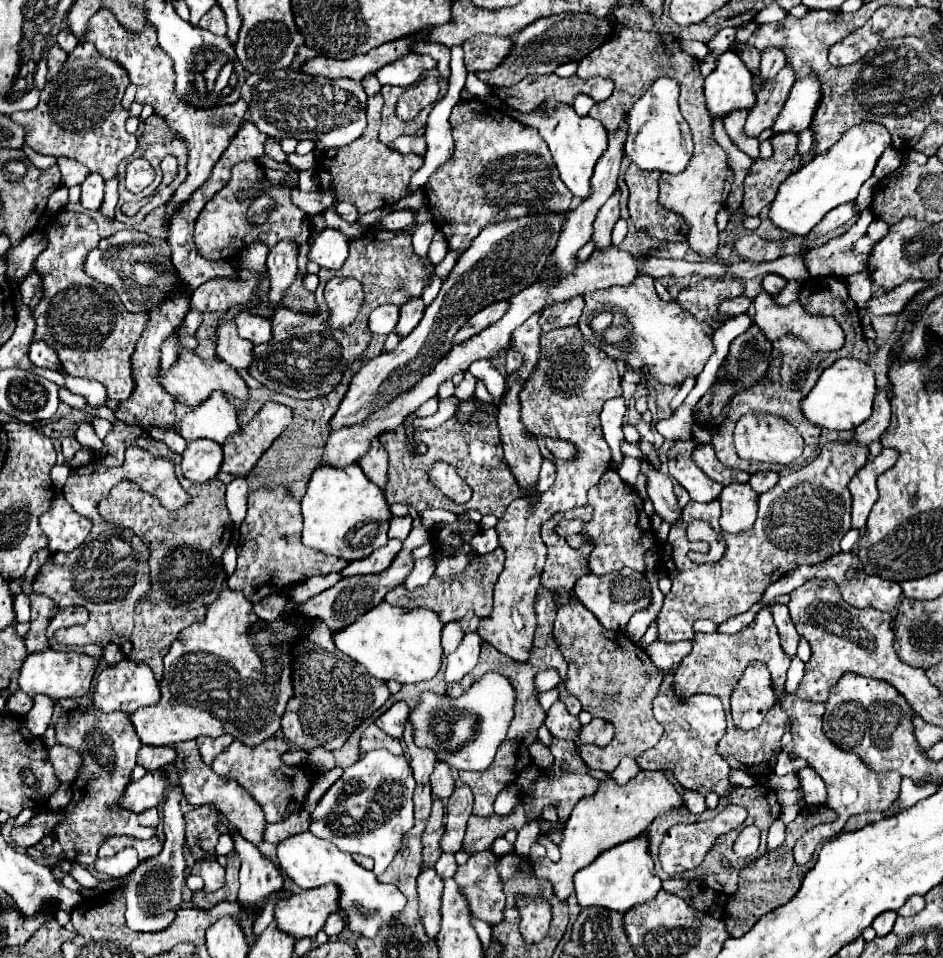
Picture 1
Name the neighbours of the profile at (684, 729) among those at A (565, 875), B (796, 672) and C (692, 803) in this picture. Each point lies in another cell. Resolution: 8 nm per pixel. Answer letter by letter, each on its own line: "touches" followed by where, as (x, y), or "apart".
A: touches (652, 769)
B: apart
C: touches (682, 784)

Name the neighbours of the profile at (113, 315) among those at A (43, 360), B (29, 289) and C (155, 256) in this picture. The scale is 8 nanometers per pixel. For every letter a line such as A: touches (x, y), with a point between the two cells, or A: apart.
A: touches (52, 348)
B: touches (41, 289)
C: touches (107, 284)

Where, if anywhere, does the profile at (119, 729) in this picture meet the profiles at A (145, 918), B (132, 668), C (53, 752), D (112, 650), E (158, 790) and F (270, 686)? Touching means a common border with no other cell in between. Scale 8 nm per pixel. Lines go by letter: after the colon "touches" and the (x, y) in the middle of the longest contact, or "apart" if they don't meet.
A: touches (124, 875)
B: touches (109, 712)
C: touches (78, 754)
D: apart
E: touches (122, 805)
F: touches (134, 729)

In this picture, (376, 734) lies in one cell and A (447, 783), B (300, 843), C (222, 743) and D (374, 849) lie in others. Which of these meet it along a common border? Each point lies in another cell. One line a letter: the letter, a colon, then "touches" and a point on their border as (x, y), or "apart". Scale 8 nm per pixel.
A: apart
B: apart
C: apart
D: touches (382, 748)

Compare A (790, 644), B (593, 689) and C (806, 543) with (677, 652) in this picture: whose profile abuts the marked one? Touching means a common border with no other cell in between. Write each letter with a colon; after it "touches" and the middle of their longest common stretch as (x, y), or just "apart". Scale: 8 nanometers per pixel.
A: apart
B: touches (653, 662)
C: touches (674, 641)

